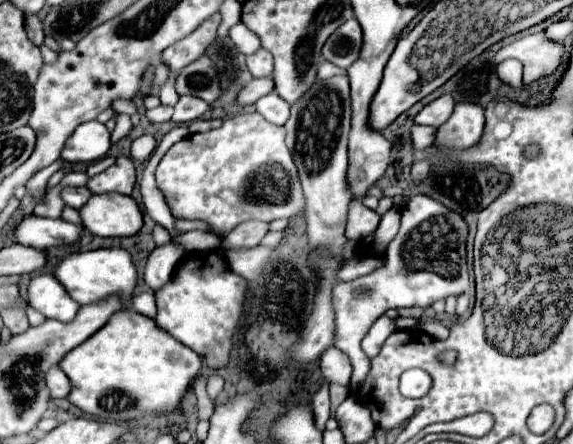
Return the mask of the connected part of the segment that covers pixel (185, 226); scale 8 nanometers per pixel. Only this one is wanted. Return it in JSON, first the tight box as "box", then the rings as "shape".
{"box":[176,219,210,233],"shape":[[[176,219],[176,227],[178,227],[178,231],[182,231],[182,233],[192,231],[192,229],[204,229],[204,231],[210,231],[206,223],[202,223],[202,221],[186,221],[186,219]]]}

